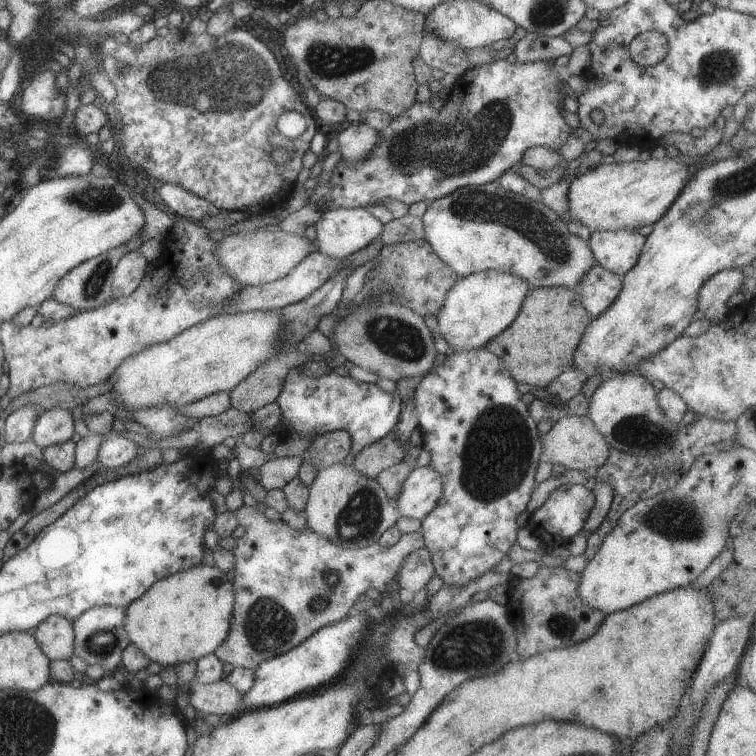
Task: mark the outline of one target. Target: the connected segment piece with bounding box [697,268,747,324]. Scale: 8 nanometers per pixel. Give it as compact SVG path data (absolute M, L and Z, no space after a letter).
M738 268L722 270L714 274L701 285L698 292L698 310L704 312L704 316L711 324L718 324L726 320L730 310L726 301L742 288L747 277Z

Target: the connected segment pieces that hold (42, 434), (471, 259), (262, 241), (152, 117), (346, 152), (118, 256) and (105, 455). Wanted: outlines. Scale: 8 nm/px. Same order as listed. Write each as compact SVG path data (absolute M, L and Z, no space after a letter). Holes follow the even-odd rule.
M57 407L43 411L38 416L34 432L32 432L32 440L40 449L44 449L71 440L74 432L72 413Z
M497 181L486 183L484 185L458 188L458 191L452 192L452 194L448 194L448 196L444 196L443 198L438 198L438 200L434 200L434 202L430 202L430 206L428 206L428 209L424 216L421 217L421 220L424 224L425 240L431 245L431 248L434 250L434 253L438 258L445 264L448 264L459 277L466 277L486 270L496 270L498 272L506 272L508 274L514 274L514 276L520 276L522 280L526 280L526 284L530 284L530 288L532 289L542 287L573 289L574 286L582 280L582 276L584 276L584 274L586 274L586 272L588 272L588 270L590 270L590 268L597 262L589 244L579 236L570 234L566 221L563 221L550 207L547 207L541 201L529 200L526 196L509 192L502 188Z
M257 229L253 232L242 231L216 242L218 262L230 276L234 276L244 286L269 284L287 276L308 254L318 251L315 240L308 240L304 235L289 234L284 230Z
M235 27L233 30L226 32L224 36L218 37L210 36L207 31L203 34L183 32L181 36L174 34L169 34L164 36L164 38L156 36L156 38L152 38L150 42L139 47L136 47L134 42L119 43L117 37L110 37L106 38L103 42L99 57L102 68L104 68L104 72L106 72L106 76L110 78L110 82L114 84L117 91L114 104L121 118L121 126L118 128L118 136L120 136L118 146L122 147L122 150L124 150L128 162L133 163L133 166L142 166L152 181L155 183L178 184L178 186L182 186L184 190L188 190L188 192L192 192L192 194L196 194L196 196L208 200L210 204L220 210L226 210L228 213L231 211L240 211L248 216L265 216L267 212L284 208L290 198L294 197L293 194L297 184L297 177L304 167L302 158L304 158L304 154L308 152L312 138L317 134L316 120L314 120L312 110L303 100L300 88L285 78L285 75L282 74L282 70L280 70L278 60L276 60L274 54L270 52L270 48L262 41L258 40L258 38L254 38L250 32ZM120 64L130 64L130 70L128 70L128 72L120 72ZM286 110L300 112L300 114L306 118L306 132L296 139L286 138L286 136L284 136L282 132L278 132L278 128L276 128L278 118L284 114ZM276 146L280 146L280 148L284 148L288 154L292 154L292 160L288 160L286 166L282 166L282 168L272 162L272 150L274 150Z
M354 122L342 127L336 137L339 151L344 162L364 162L368 154L376 149L380 142L380 132L370 128L363 122Z
M120 244L108 252L96 256L96 258L90 258L86 262L82 262L79 266L76 266L73 270L70 270L66 276L64 276L58 284L56 284L54 294L51 299L58 300L62 304L72 306L77 312L88 311L99 308L104 304L113 301L112 298L112 278L114 277L114 270L118 265L118 262L127 254L127 244Z
M111 431L100 444L98 461L101 467L116 469L132 462L140 453L141 446L119 432Z

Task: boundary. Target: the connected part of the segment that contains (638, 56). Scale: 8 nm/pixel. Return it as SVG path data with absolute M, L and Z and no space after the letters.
M659 32L642 33L627 47L627 55L643 68L658 64L666 58L666 54L668 54L668 40Z

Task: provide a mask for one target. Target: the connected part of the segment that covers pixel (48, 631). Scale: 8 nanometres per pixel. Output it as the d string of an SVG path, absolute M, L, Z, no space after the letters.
M51 615L32 632L50 661L69 660L74 656L74 624L64 616Z

